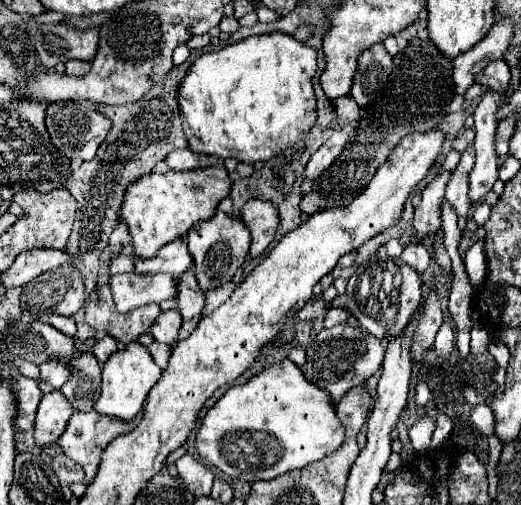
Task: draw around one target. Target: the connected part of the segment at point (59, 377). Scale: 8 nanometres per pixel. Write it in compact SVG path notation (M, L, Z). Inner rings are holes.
M47 361L41 367L41 381L53 385L55 389L61 389L61 385L69 379L69 361Z

